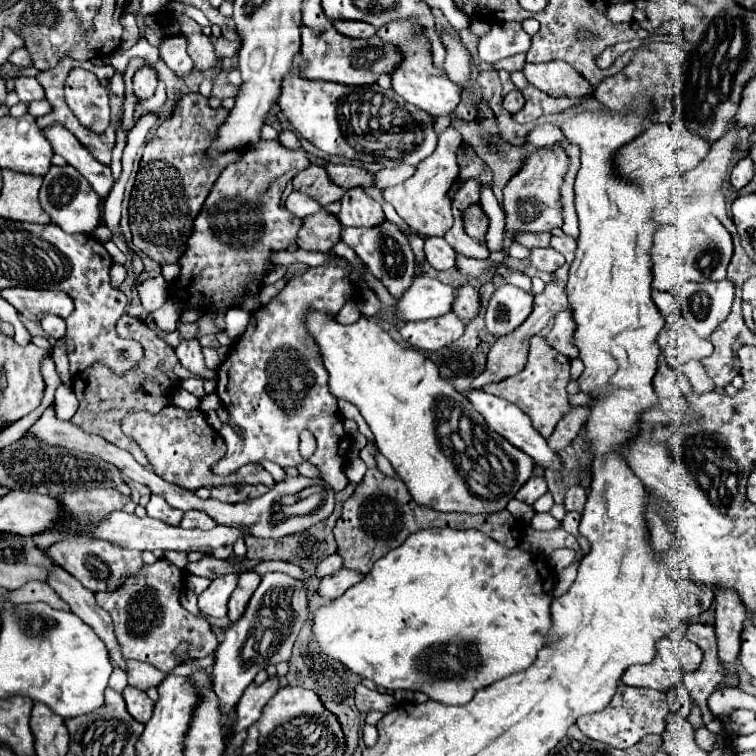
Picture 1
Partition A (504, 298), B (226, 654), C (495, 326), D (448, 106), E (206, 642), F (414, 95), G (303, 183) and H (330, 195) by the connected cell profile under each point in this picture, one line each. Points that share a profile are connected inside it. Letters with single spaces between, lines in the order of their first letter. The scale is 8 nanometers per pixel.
A C
B
D F
E
G H

